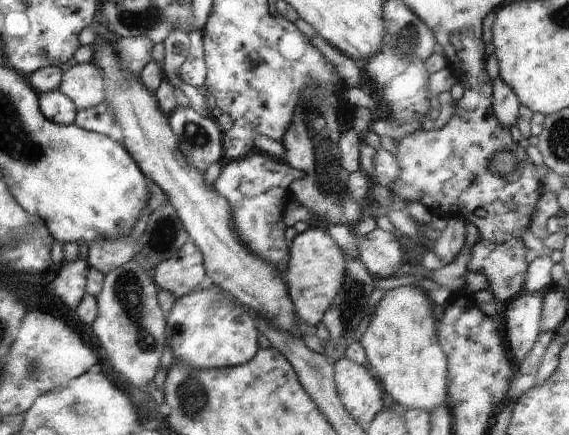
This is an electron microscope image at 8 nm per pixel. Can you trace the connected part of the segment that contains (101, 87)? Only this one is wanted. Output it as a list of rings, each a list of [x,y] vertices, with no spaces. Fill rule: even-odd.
[[[73,61],[66,66],[63,70],[62,81],[58,90],[75,103],[78,111],[91,109],[91,107],[95,107],[105,100],[105,80],[100,68],[95,65],[94,61],[83,64]]]

